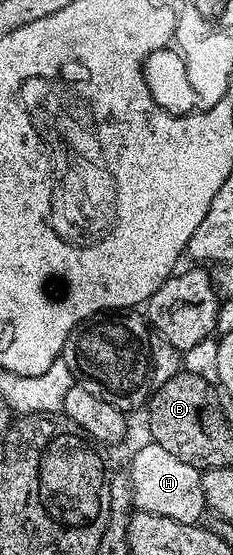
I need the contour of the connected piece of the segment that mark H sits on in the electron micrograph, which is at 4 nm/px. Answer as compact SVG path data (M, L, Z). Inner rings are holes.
M147 441L134 454L130 462L128 477L132 488L132 503L135 511L143 510L156 516L168 516L168 520L180 520L180 524L198 524L208 507L202 487L203 471L192 464L184 464L179 457L172 456L167 449L154 441Z

